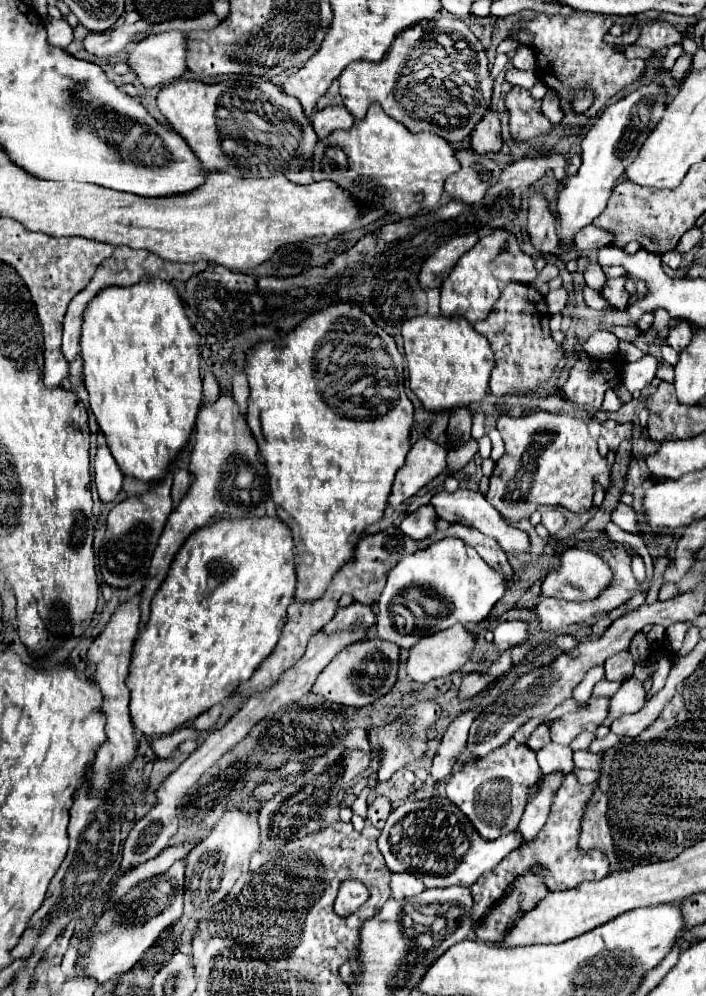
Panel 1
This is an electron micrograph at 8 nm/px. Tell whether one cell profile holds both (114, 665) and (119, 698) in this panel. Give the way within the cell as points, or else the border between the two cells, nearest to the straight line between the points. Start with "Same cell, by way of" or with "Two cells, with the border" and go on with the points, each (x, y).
Same cell, by way of (115, 689)

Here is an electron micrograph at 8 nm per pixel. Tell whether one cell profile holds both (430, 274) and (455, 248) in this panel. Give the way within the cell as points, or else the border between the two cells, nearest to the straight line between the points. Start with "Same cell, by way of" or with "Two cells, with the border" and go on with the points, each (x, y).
Same cell, by way of (427, 271)

